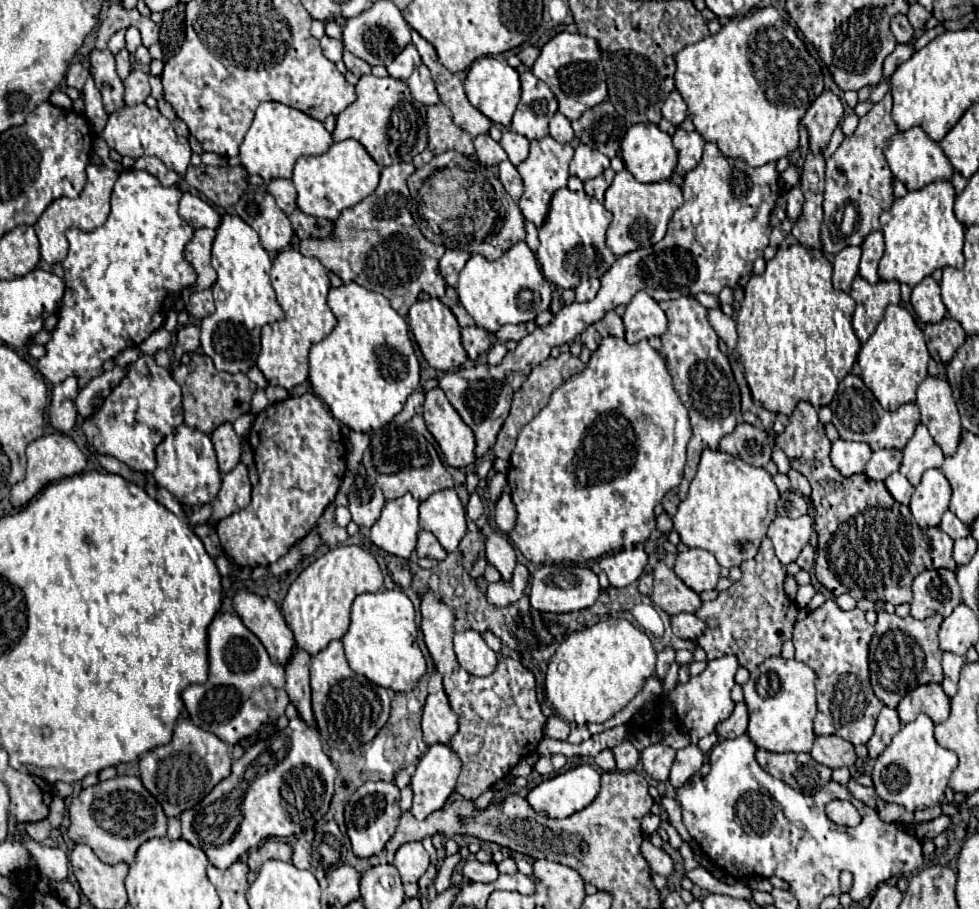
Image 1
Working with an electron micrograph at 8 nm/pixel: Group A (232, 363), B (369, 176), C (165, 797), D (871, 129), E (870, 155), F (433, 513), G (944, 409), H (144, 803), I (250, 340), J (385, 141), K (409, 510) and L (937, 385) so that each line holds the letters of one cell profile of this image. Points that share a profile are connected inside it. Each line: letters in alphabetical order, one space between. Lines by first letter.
A I
B
C
D E
F
G L
H
J
K

